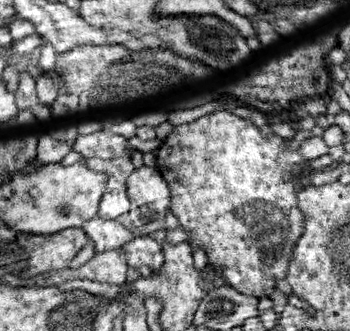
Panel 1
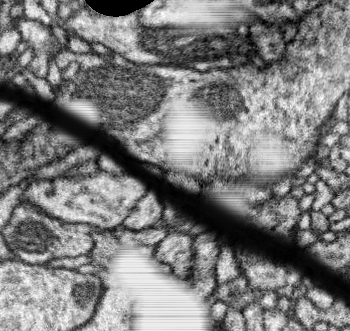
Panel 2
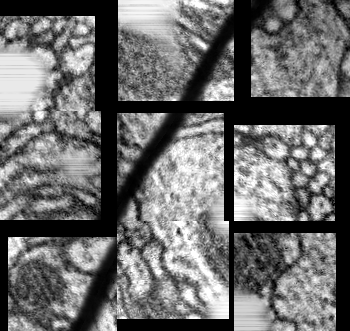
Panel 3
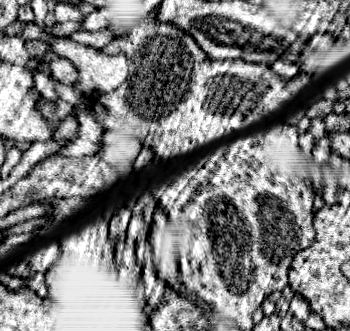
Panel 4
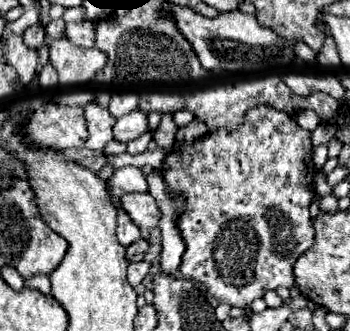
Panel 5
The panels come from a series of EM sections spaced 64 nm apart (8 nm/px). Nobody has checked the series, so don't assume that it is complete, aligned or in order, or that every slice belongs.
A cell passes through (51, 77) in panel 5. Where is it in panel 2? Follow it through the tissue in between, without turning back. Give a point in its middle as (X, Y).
(43, 41)

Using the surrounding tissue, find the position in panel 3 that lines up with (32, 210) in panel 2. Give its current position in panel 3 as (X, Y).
(42, 254)

